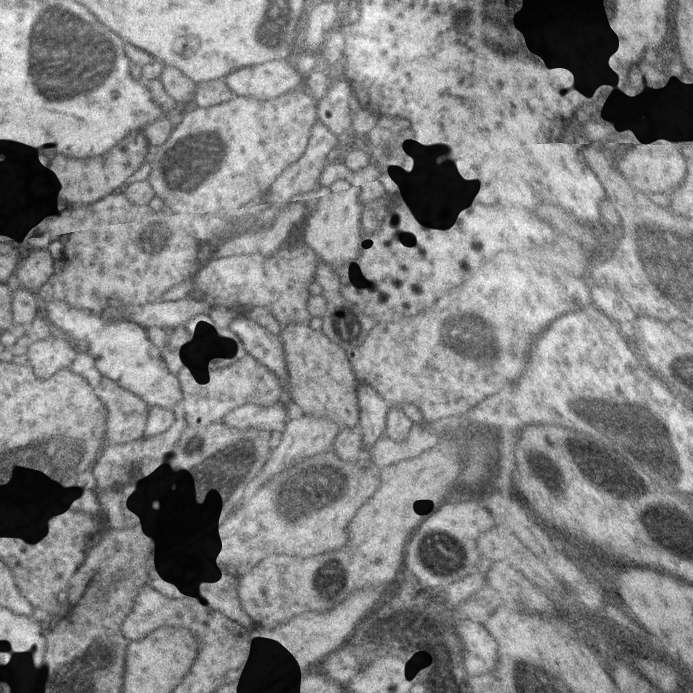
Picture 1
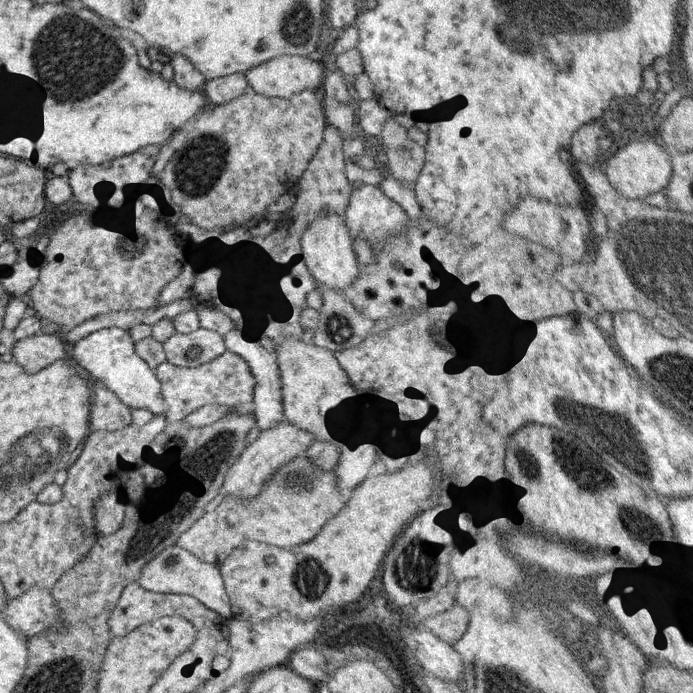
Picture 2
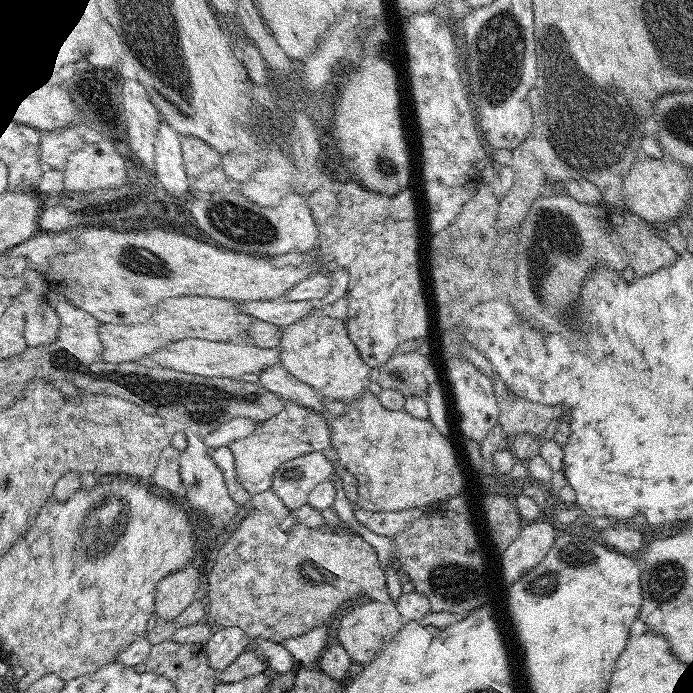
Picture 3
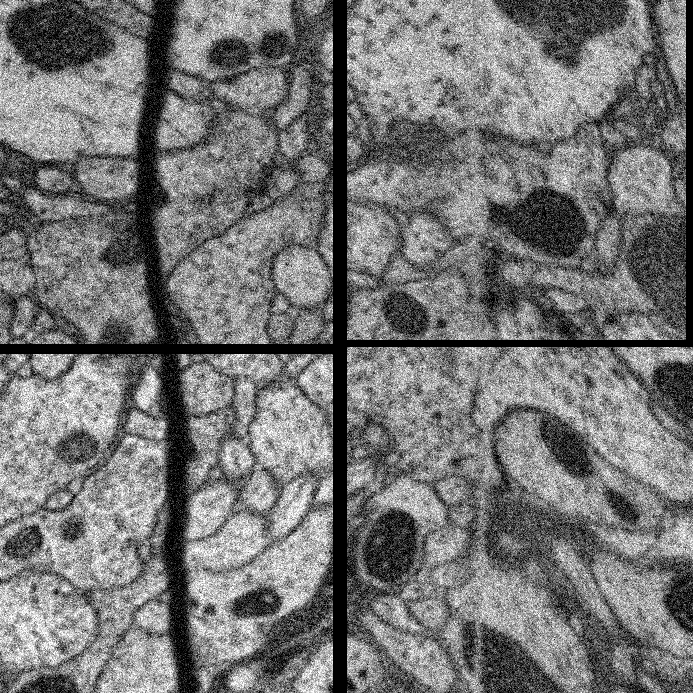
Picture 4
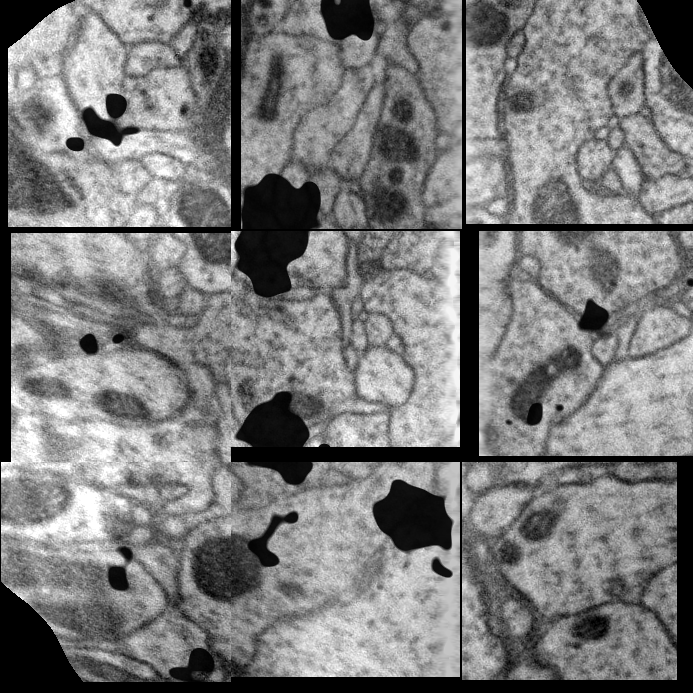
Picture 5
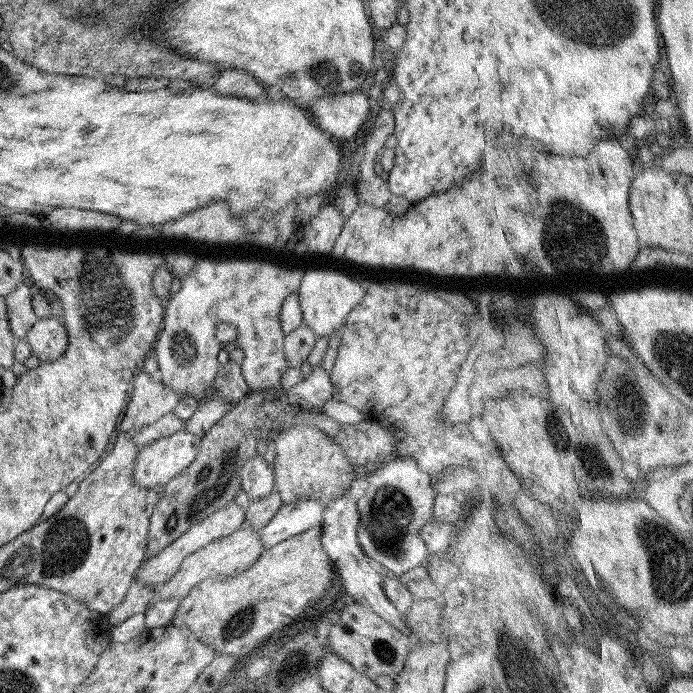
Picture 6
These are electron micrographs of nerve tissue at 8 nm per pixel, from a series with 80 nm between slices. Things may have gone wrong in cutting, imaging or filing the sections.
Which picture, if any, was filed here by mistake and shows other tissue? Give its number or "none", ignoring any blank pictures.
none

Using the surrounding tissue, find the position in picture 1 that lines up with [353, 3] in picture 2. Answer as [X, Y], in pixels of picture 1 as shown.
[339, 11]

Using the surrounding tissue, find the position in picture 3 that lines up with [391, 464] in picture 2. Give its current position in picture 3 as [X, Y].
[313, 285]

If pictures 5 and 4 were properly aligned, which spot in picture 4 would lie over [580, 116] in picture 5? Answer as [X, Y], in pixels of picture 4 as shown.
[42, 400]

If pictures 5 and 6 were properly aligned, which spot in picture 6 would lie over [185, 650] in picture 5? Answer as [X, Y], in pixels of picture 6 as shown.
[650, 194]

